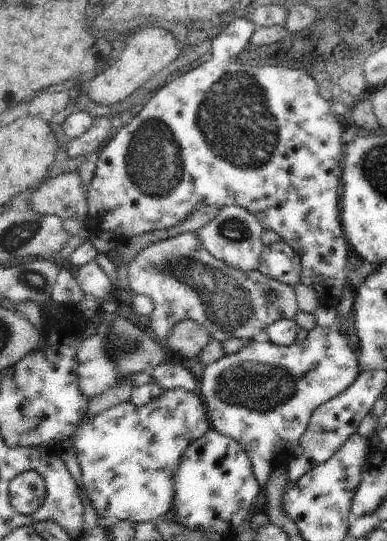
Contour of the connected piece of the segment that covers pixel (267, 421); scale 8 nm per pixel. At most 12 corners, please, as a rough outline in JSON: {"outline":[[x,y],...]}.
{"outline":[[348,337],[252,341],[204,369],[260,487],[360,375]]}

